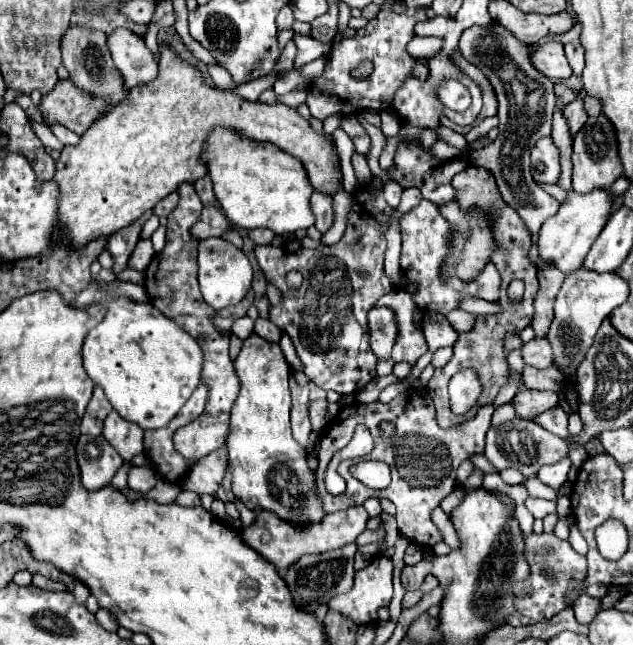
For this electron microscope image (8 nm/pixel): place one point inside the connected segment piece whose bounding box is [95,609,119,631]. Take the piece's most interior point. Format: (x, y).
(104, 619)

